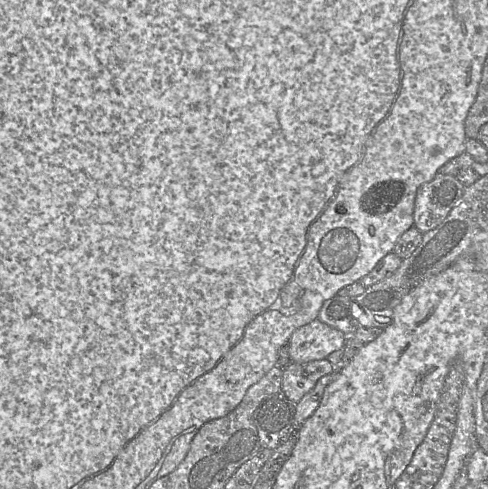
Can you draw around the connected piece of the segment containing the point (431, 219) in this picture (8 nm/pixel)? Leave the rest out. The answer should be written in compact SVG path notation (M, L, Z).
M437 172L430 182L417 190L413 226L422 233L436 228L459 203L464 190L465 186L456 176Z

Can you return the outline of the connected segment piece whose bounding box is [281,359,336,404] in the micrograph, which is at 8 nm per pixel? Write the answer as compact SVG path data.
M328 359L307 363L290 362L283 368L281 393L289 401L297 404L321 377L331 374L335 369Z

